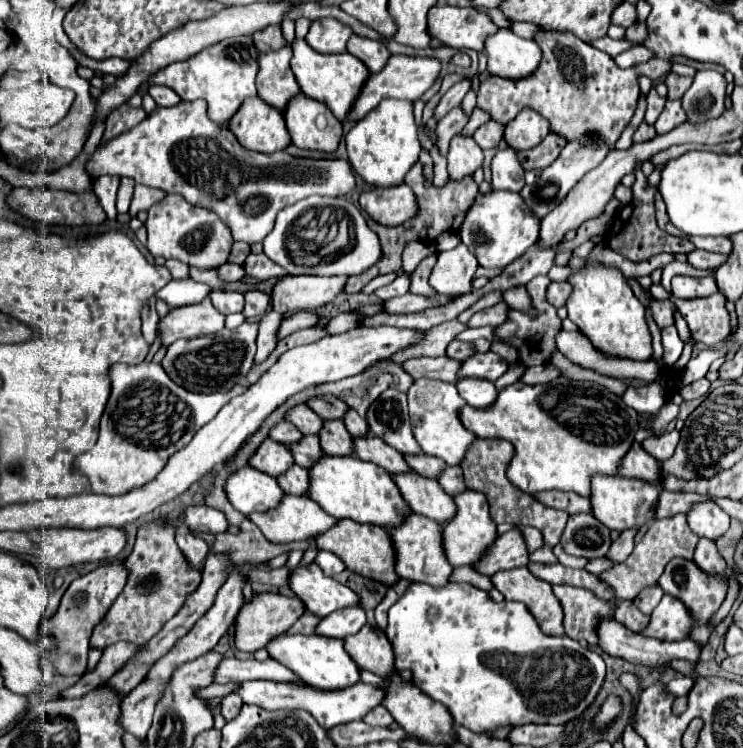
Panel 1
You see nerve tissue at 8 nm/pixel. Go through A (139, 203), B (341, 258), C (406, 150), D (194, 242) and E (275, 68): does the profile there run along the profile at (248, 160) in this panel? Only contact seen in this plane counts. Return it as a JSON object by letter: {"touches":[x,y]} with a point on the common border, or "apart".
{"A":{"touches":[152,186]},"B":{"touches":[296,202]},"C":{"touches":[351,167]},"D":{"touches":[208,209]},"E":"apart"}

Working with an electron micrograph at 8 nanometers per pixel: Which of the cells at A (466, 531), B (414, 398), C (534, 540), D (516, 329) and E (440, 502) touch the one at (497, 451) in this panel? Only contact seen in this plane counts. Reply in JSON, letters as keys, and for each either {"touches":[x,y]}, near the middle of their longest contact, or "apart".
{"A":{"touches":[487,502]},"B":{"touches":[467,451]},"C":{"touches":[541,534]},"D":"apart","E":"apart"}

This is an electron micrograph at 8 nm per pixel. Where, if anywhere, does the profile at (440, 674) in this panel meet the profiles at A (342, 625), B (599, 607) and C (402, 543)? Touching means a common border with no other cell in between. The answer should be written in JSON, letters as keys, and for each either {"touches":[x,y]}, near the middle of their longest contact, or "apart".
{"A":"apart","B":{"touches":[571,638]},"C":{"touches":[430,584]}}

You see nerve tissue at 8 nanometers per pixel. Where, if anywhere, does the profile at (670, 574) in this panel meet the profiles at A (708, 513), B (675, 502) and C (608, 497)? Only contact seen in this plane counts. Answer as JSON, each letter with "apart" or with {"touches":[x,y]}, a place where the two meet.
{"A":"apart","B":"apart","C":"apart"}

